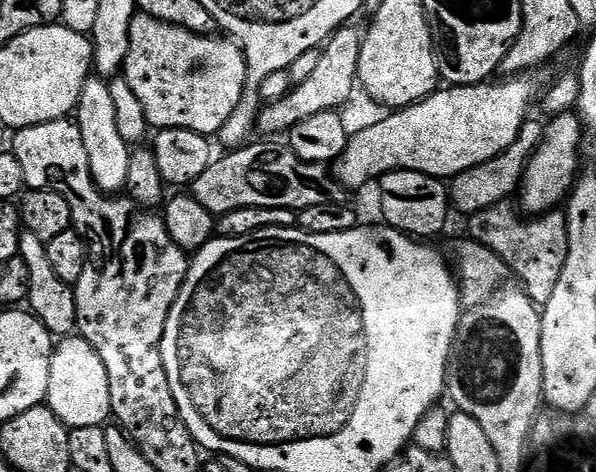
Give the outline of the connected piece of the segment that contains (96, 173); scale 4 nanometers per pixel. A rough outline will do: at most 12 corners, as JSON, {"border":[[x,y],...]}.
{"border":[[86,79],[76,121],[94,183],[121,191],[132,146],[109,81]]}

